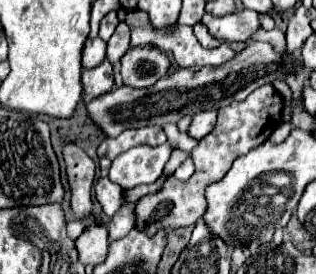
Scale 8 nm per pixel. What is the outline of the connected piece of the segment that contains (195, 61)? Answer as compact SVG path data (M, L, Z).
M174 25L168 33L154 27L132 29L132 45L156 45L166 53L172 53L180 67L222 65L236 55L226 43L214 49L204 49L192 33L192 27L186 25Z

